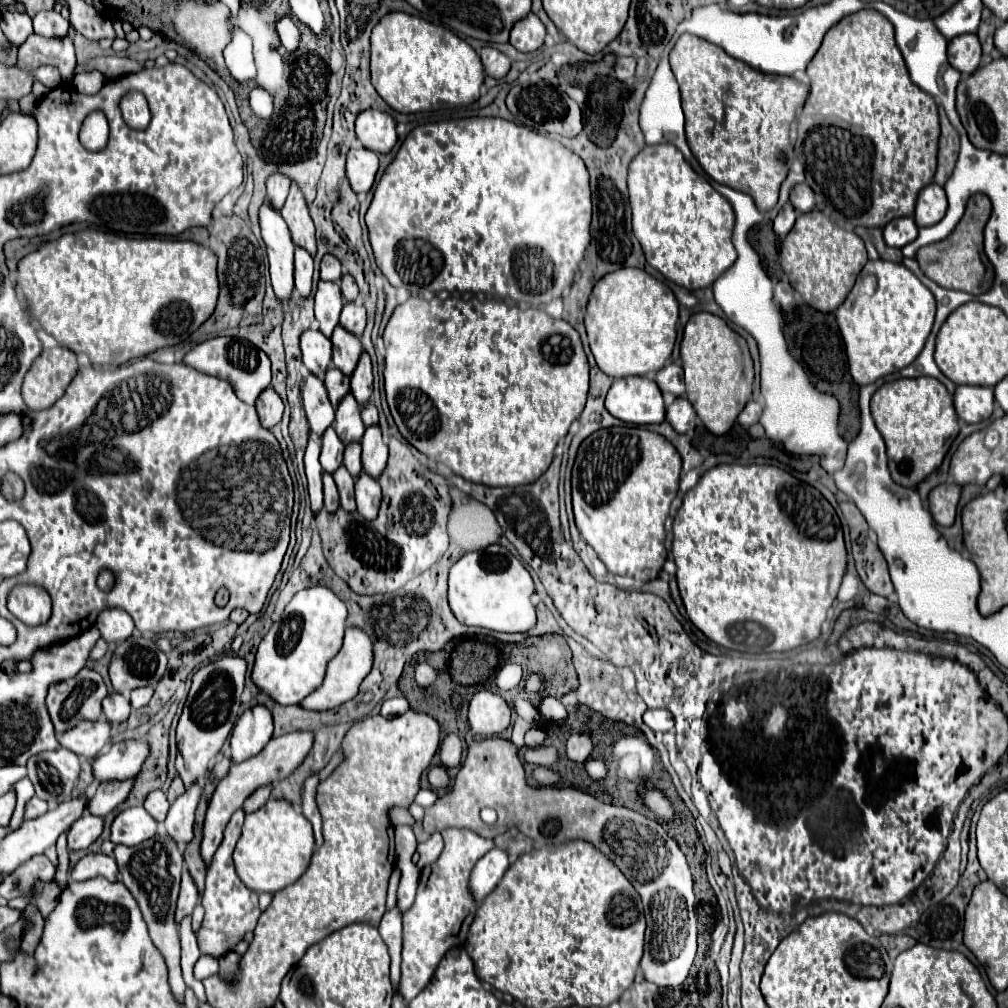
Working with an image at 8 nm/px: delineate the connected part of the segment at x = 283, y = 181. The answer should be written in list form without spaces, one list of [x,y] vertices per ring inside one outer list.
[[[272,173],[266,179],[266,187],[268,187],[268,201],[280,209],[288,197],[288,189],[290,189],[290,179],[284,173]]]

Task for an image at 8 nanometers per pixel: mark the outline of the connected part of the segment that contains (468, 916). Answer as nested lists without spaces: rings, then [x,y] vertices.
[[[444,829],[442,837],[444,837],[444,851],[436,859],[436,863],[430,865],[430,871],[422,869],[416,901],[402,917],[404,941],[402,941],[400,991],[402,997],[406,997],[406,1001],[412,1001],[424,989],[424,985],[428,985],[444,953],[456,947],[460,939],[466,939],[466,931],[476,913],[476,901],[470,895],[468,877],[472,865],[476,865],[476,861],[494,847],[492,839],[484,839],[468,829]]]

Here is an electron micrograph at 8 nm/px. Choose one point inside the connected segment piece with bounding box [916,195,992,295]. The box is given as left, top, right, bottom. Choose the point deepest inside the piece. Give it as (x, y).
(956, 263)

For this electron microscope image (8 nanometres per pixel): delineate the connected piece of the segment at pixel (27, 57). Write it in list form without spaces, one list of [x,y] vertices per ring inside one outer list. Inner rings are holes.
[[[32,33],[20,47],[18,47],[18,63],[16,67],[32,73],[42,65],[54,65],[60,69],[62,77],[72,77],[76,69],[76,55],[70,37],[52,37],[46,39],[42,35]]]

